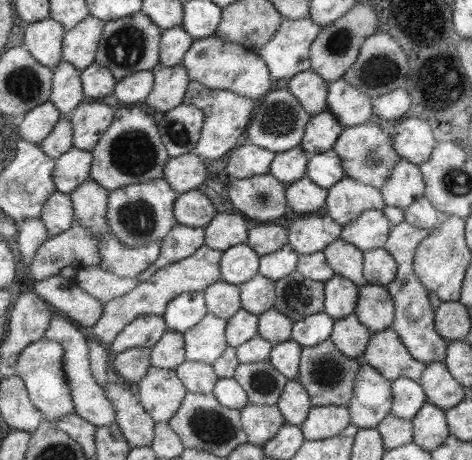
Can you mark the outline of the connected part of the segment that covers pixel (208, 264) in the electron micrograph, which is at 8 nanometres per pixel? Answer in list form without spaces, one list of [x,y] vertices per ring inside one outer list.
[[[204,245],[188,259],[160,268],[155,274],[151,275],[150,279],[139,283],[137,288],[134,288],[131,292],[110,300],[104,306],[104,316],[100,318],[99,323],[92,327],[92,331],[96,333],[97,338],[102,343],[110,346],[121,334],[121,331],[136,318],[147,314],[164,315],[168,304],[180,294],[204,291],[208,286],[222,280],[220,266],[224,253],[220,249],[213,249]]]

